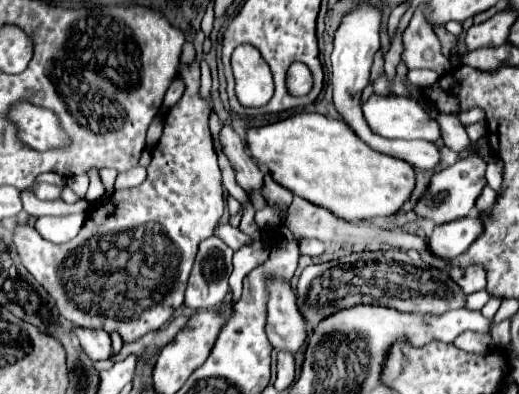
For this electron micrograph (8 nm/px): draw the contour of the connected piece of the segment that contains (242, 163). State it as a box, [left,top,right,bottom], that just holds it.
[221,125,265,191]

